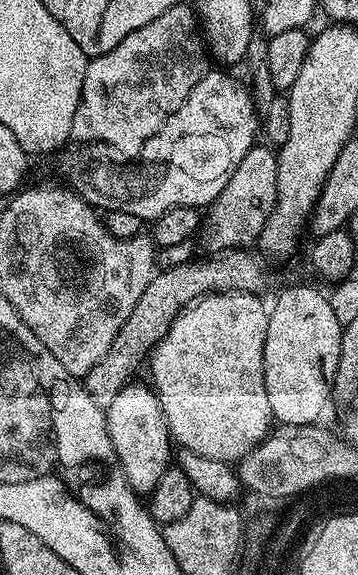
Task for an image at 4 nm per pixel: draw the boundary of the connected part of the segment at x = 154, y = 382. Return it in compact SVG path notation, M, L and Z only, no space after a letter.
M226 290L223 294L204 294L203 297L196 300L196 302L191 303L191 305L186 306L182 312L178 314L178 316L173 320L173 324L169 328L167 332L165 332L165 336L160 342L156 343L154 349L151 351L149 355L149 370L151 366L151 379L149 379L149 385L152 390L154 390L155 395L157 396L157 400L161 404L161 412L165 416L165 420L167 421L167 431L171 433L172 439L176 443L180 442L180 447L183 450L188 450L189 452L193 452L197 456L209 456L209 460L221 460L222 462L230 462L232 464L238 463L240 458L244 458L247 453L253 449L257 444L261 444L264 438L267 437L268 434L271 433L273 429L273 419L271 417L271 409L269 408L269 396L265 396L265 372L263 371L263 353L265 352L265 332L269 328L269 320L267 319L269 313L268 303L263 303L264 299L260 297L258 294L246 294L245 292L241 292L240 290Z

